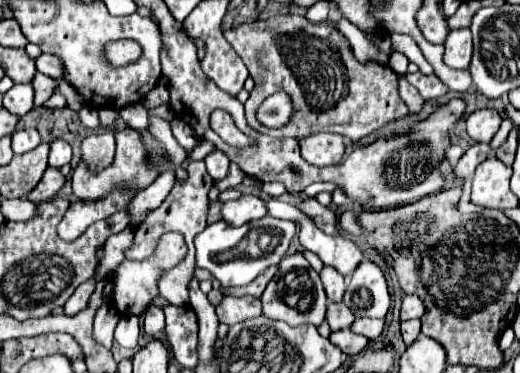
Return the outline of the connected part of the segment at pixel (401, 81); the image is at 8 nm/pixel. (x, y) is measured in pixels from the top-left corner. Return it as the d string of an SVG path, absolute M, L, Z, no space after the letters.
M398 74L398 90L402 100L408 104L410 112L418 112L422 108L422 96L418 94L418 90L414 90L414 86L410 86L410 82L406 82L404 74Z

